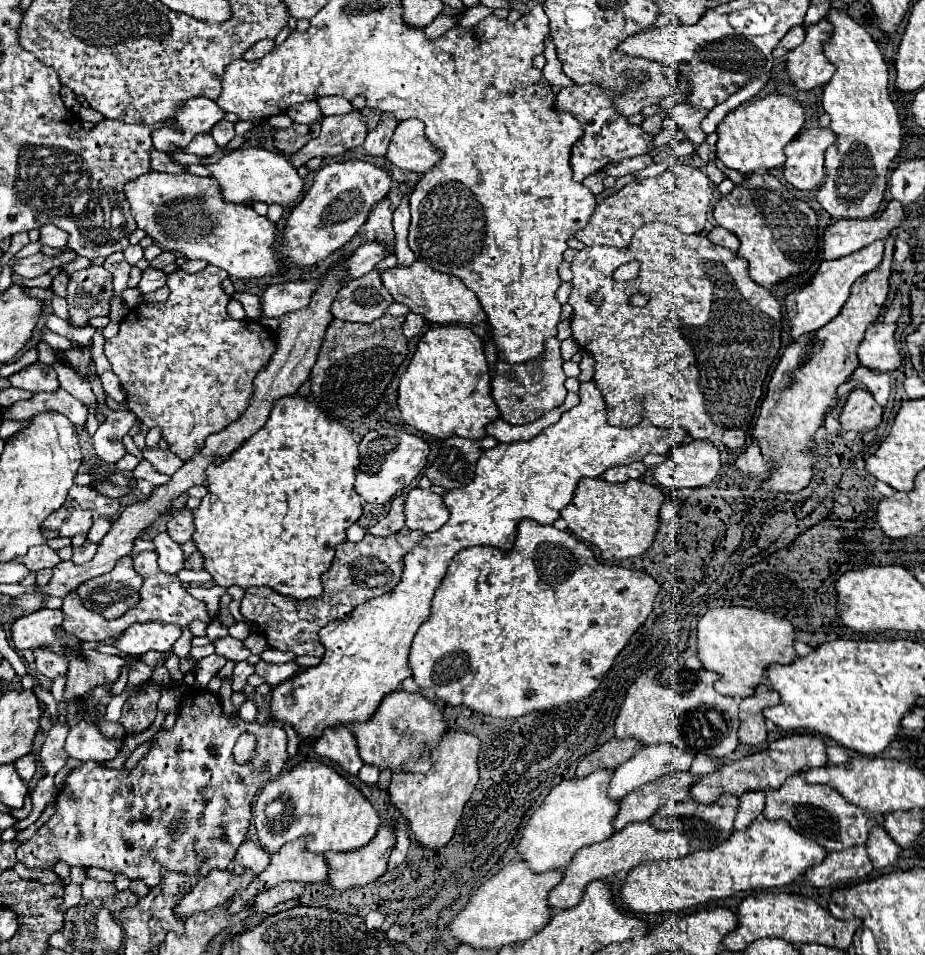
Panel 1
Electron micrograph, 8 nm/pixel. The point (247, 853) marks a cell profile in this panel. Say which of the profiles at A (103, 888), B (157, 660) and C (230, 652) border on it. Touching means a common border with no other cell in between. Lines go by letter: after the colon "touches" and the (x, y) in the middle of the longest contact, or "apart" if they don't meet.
A: apart
B: apart
C: apart

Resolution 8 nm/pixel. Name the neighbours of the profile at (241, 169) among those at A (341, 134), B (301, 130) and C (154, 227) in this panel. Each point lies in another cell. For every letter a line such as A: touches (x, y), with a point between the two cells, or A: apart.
A: touches (291, 163)
B: touches (282, 153)
C: touches (220, 194)

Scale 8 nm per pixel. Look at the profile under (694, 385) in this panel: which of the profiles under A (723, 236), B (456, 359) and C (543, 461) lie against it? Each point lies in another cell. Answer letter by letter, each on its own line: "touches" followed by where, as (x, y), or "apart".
A: touches (720, 245)
B: apart
C: touches (634, 423)

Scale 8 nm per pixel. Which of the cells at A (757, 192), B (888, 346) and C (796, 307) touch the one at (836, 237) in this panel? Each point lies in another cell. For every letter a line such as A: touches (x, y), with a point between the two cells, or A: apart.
A: touches (819, 244)
B: apart
C: touches (854, 251)

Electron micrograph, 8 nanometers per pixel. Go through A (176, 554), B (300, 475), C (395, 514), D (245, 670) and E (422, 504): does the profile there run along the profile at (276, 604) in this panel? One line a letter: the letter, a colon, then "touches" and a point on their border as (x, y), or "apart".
A: apart
B: touches (296, 597)
C: touches (381, 536)
D: apart
E: touches (419, 531)

